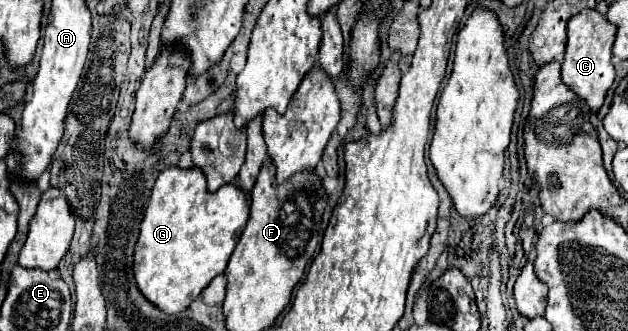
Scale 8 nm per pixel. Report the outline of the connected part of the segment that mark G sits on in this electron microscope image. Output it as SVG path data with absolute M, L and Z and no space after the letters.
M164 169L152 189L136 243L134 273L144 297L166 313L184 311L216 275L226 271L248 215L250 195L234 183L210 193L202 169Z

